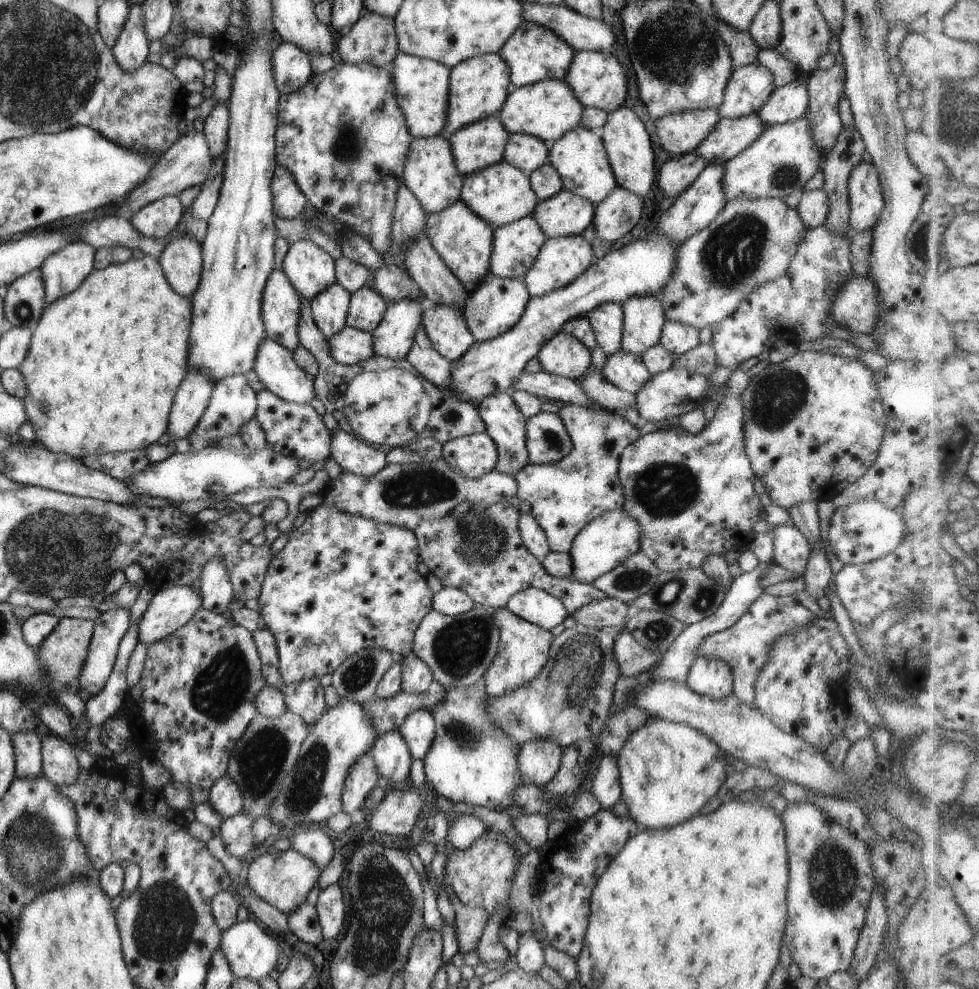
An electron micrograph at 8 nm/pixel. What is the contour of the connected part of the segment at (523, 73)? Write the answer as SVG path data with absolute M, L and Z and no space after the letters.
M522 20L497 52L509 67L508 92L540 80L563 79L574 52L573 48L552 30Z

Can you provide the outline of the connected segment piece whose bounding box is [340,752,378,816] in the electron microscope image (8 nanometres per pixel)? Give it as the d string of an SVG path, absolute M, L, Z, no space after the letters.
M371 752L359 756L359 760L351 766L351 772L345 776L345 784L341 794L341 811L347 815L361 810L365 796L378 784L378 774Z

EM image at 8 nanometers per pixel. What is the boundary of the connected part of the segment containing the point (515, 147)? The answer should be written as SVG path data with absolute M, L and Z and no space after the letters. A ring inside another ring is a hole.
M511 133L507 139L502 158L507 164L529 173L547 162L549 144L537 137L523 133Z

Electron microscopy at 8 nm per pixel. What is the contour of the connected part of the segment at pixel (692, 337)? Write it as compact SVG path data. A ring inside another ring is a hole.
M664 321L659 343L668 353L679 357L681 354L695 348L700 344L698 329L689 324L679 322Z

